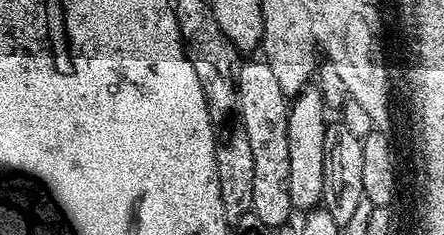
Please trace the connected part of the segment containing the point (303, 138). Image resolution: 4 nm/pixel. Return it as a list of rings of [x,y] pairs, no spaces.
[[[307,86],[293,97],[288,114],[288,194],[291,209],[305,214],[321,205],[324,190],[324,138],[328,111],[317,86]]]

